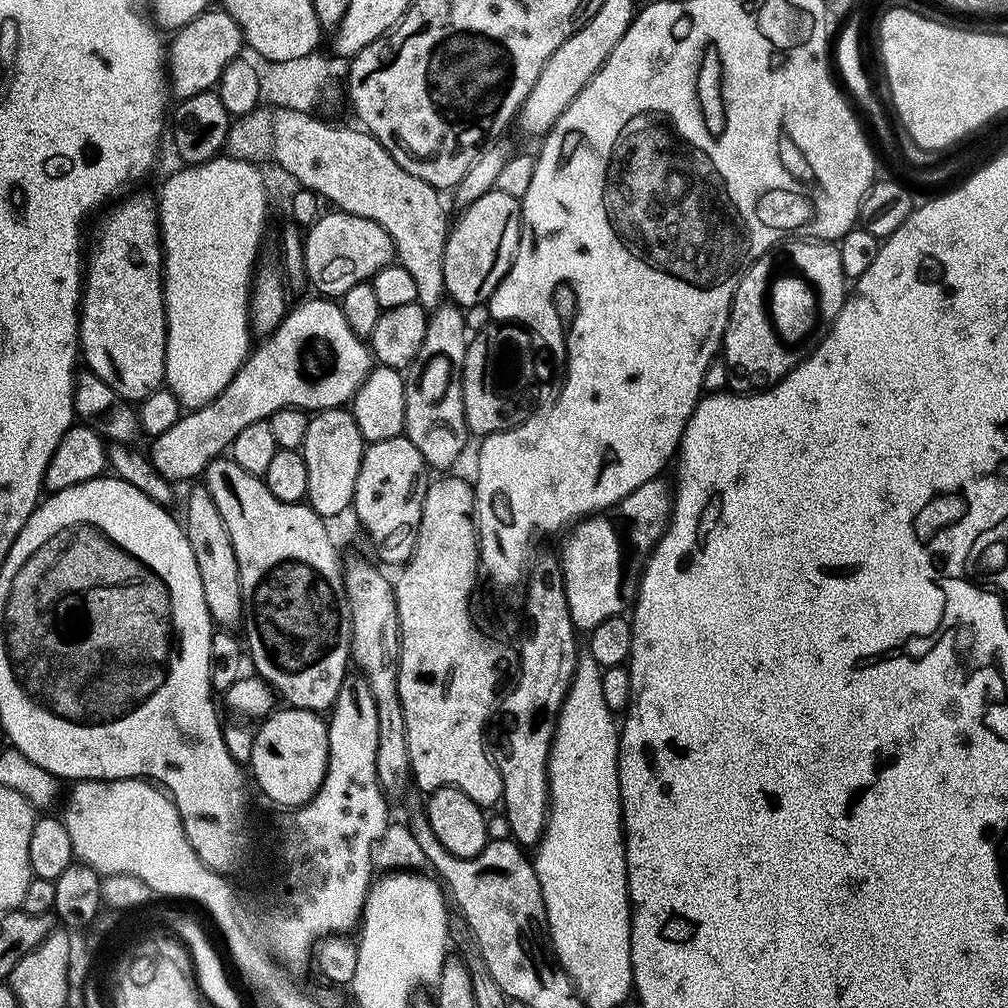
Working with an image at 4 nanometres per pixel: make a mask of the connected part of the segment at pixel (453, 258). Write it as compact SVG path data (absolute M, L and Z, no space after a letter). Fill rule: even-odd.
M493 190L491 192L487 192L486 194L482 194L480 197L478 197L477 200L471 201L467 205L468 213L465 214L464 217L461 218L460 221L455 221L454 224L454 231L449 235L448 238L448 245L446 246L446 250L444 251L444 290L445 293L461 309L468 309L475 304L483 304L487 302L489 298L492 297L494 294L494 290L499 286L502 281L504 281L504 276L508 273L510 270L510 266L512 265L512 260L516 256L516 247L518 246L518 242L520 241L520 200L516 199L514 197L511 197L510 194L502 193L497 190Z

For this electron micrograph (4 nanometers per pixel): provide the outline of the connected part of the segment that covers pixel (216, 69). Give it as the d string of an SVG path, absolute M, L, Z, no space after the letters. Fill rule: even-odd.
M223 10L204 11L171 38L172 44L170 40L166 48L166 76L170 81L171 95L176 98L215 89L226 66L230 66L230 62L241 55L240 48L245 47L236 20Z

